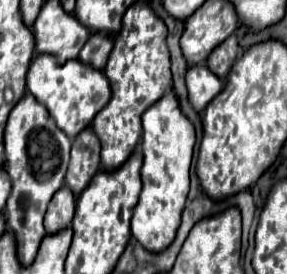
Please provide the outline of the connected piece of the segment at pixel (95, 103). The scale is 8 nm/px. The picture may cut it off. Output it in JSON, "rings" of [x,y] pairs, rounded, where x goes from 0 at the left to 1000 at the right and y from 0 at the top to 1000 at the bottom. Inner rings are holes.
{"rings":[[[132,197],[98,255],[98,328],[153,380],[202,453],[202,467],[251,511],[265,489],[279,489],[300,460],[321,453],[321,431],[376,380],[390,328],[376,307],[376,285],[355,255],[321,248],[314,234],[265,219],[230,219],[223,234],[202,234],[195,204]]]}

